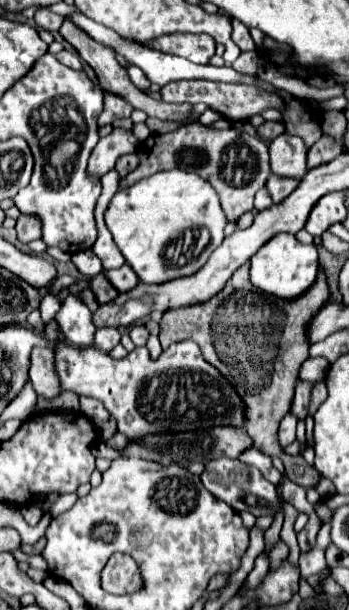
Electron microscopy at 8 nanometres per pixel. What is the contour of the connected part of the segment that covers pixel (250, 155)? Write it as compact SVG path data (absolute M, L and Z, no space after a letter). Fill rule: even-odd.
M201 122L185 124L165 134L151 134L145 142L139 144L137 156L139 156L137 170L121 178L119 190L129 188L133 186L133 182L139 182L141 178L147 178L155 172L183 168L187 172L197 172L215 188L215 192L219 194L221 206L227 214L227 220L237 220L243 212L253 210L255 192L263 188L267 184L267 178L271 176L267 144L263 140L237 128L219 130L213 126L205 126ZM229 146L231 146L231 164L227 164Z

